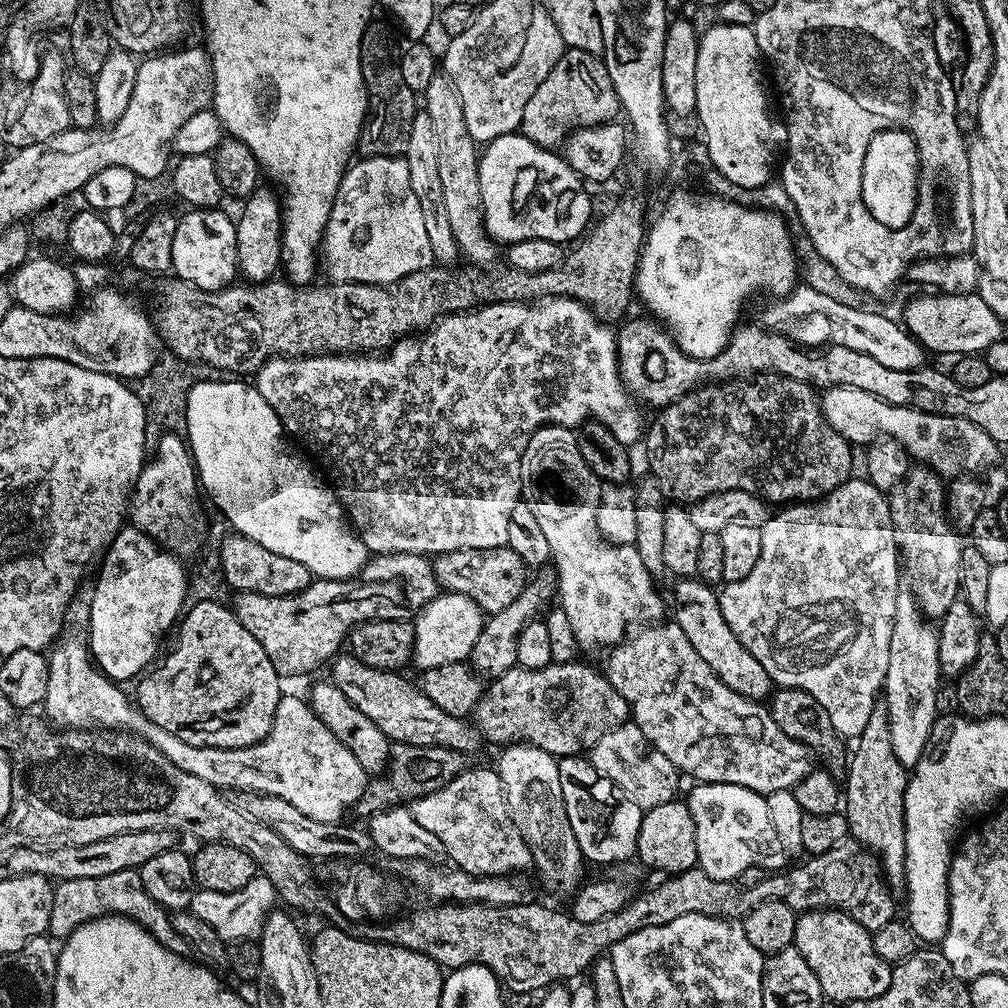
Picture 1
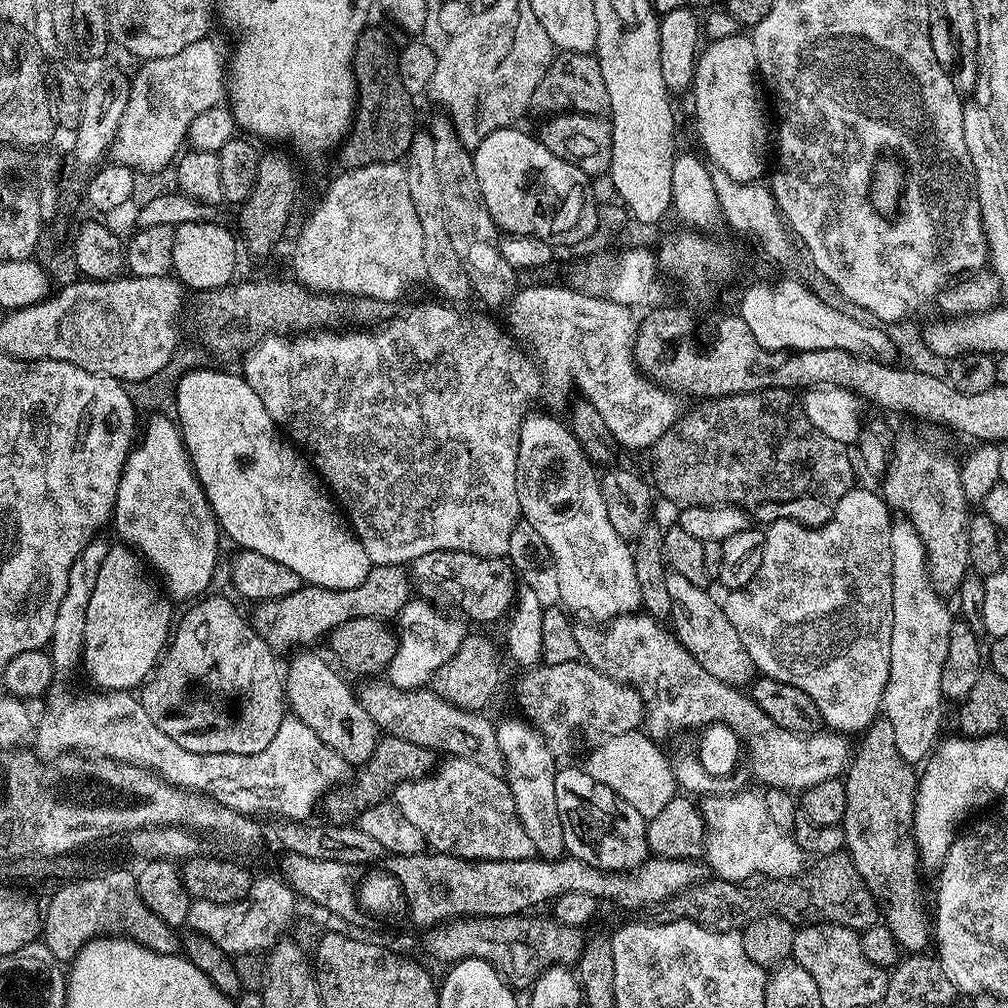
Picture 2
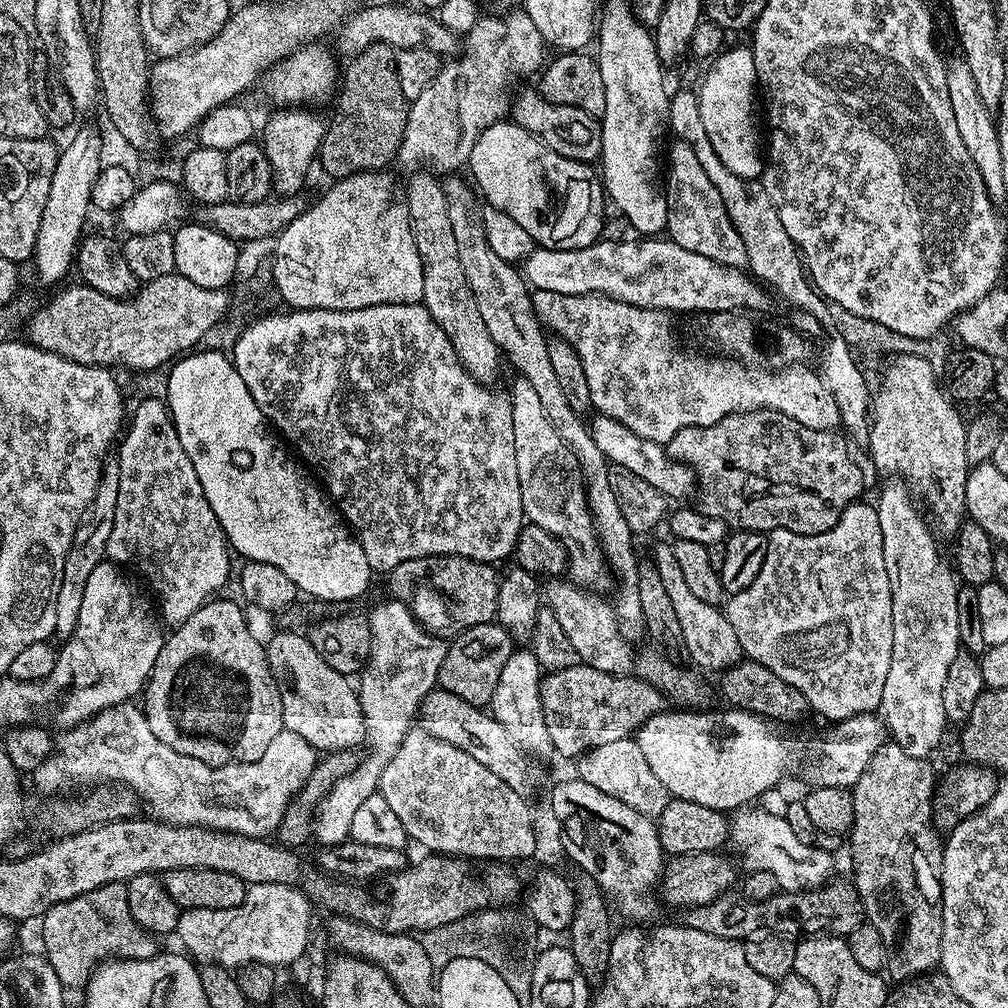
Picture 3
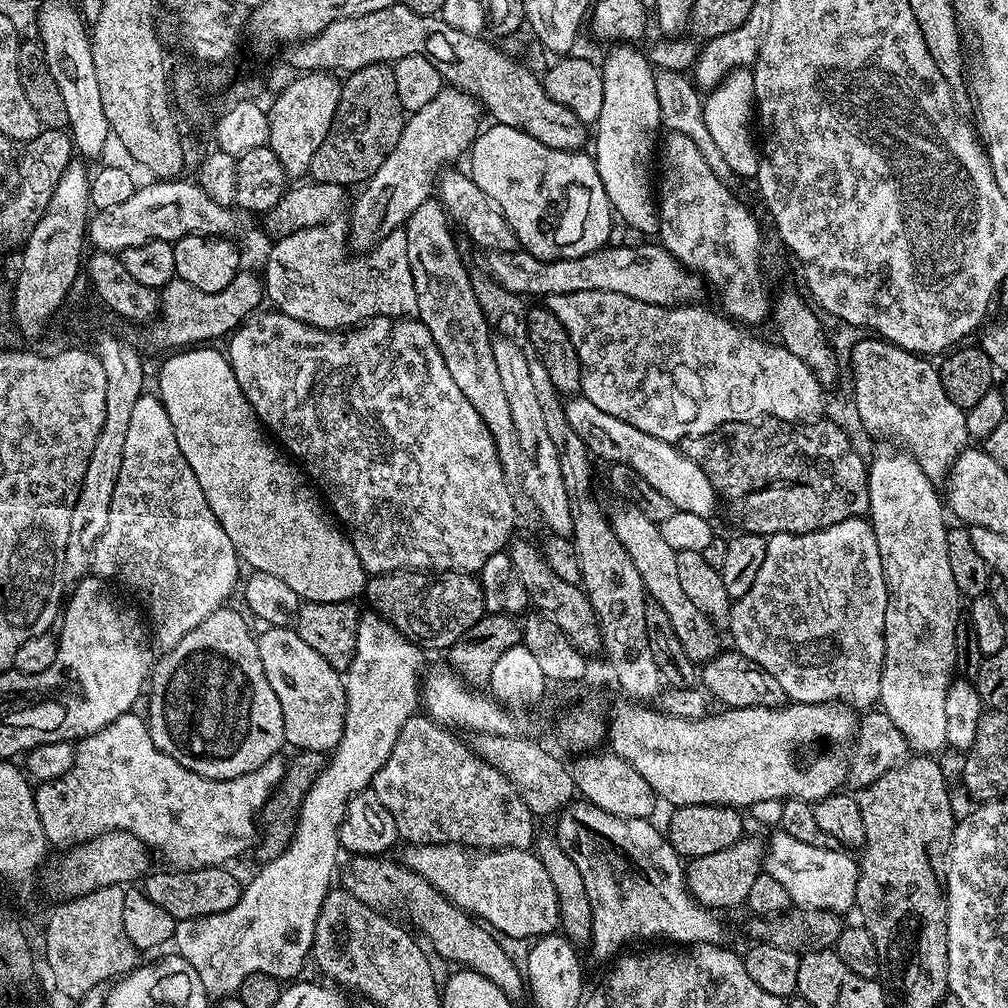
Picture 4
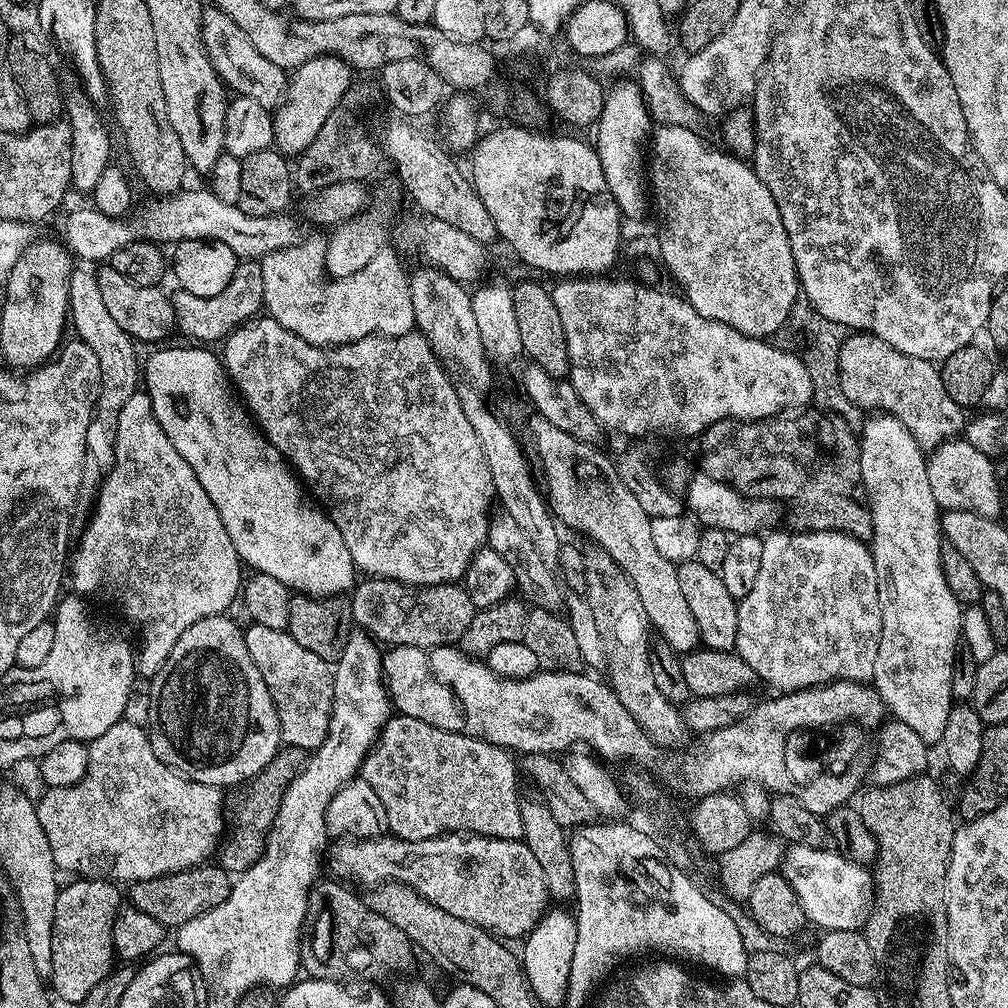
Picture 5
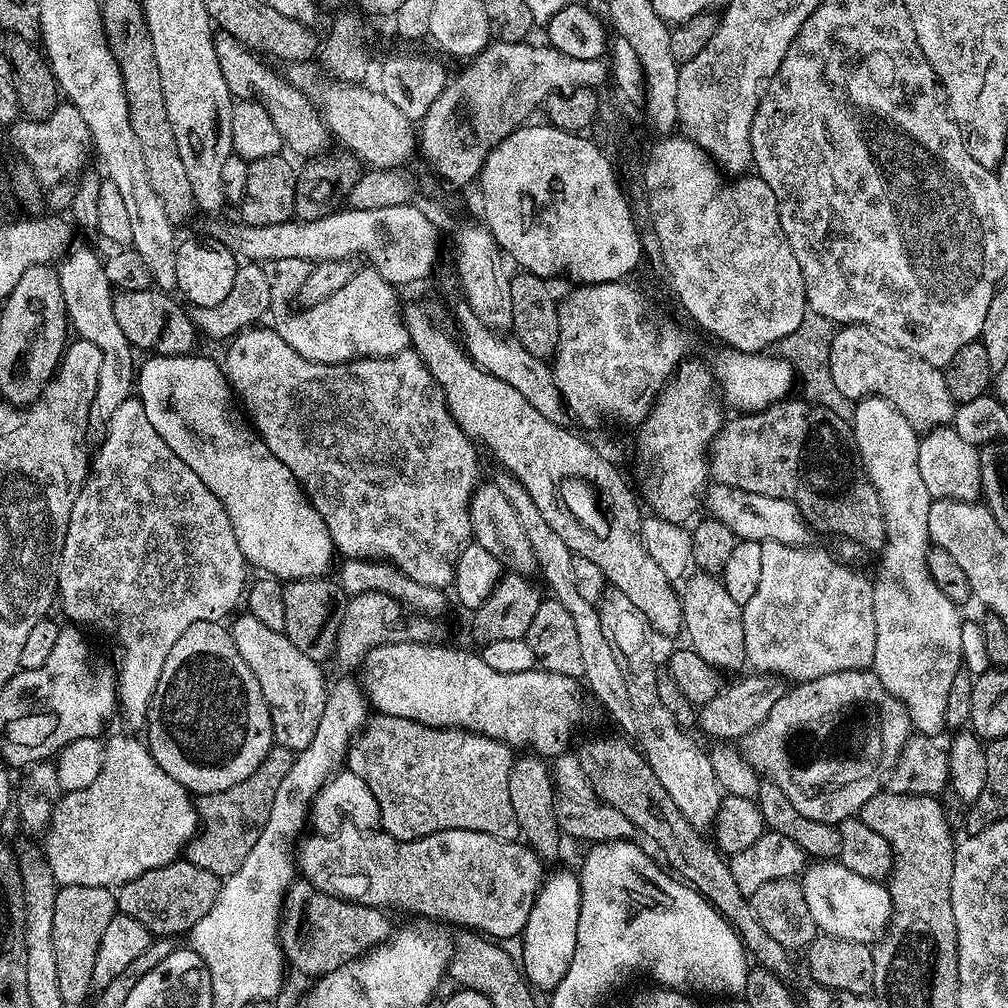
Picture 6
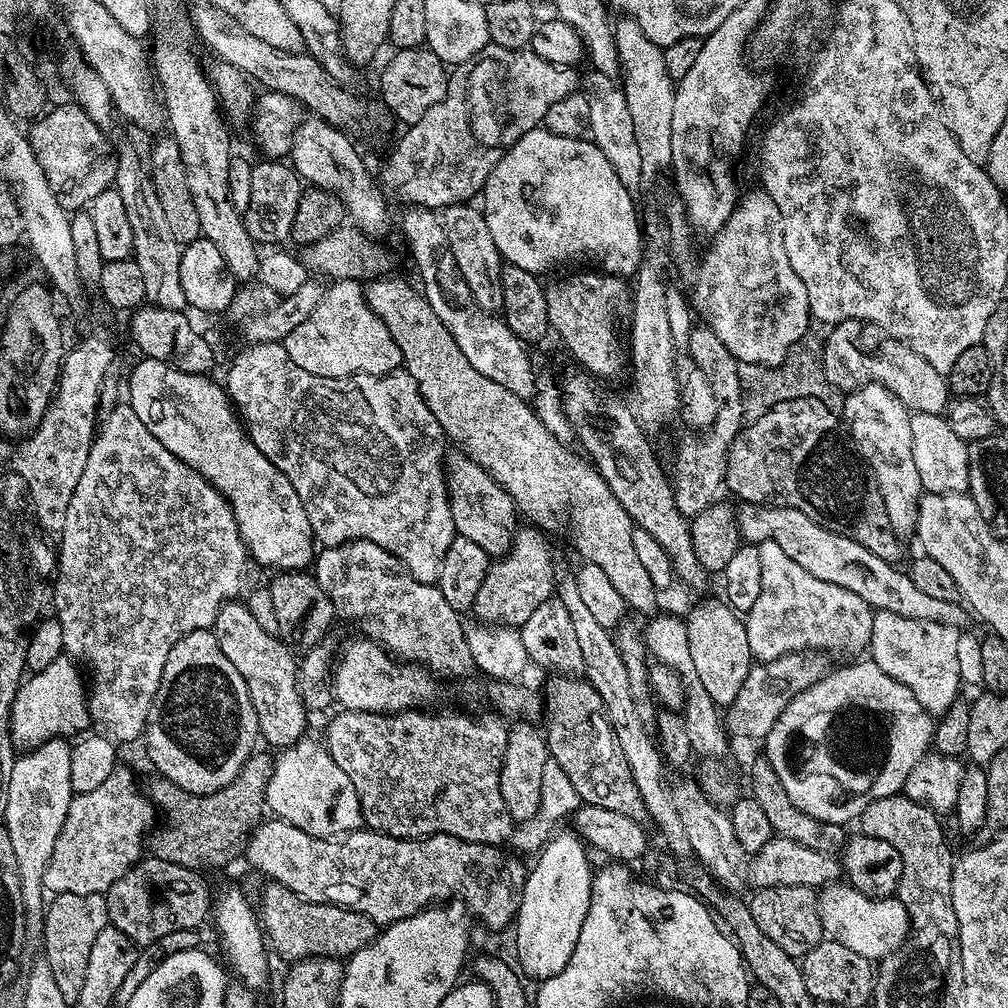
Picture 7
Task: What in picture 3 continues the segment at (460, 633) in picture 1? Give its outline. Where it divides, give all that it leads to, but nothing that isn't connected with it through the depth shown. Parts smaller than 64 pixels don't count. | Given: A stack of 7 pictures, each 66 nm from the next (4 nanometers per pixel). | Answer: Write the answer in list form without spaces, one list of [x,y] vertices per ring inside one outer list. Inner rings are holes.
[[[393,598],[386,600],[385,604],[376,604],[372,612],[367,613],[372,652],[358,673],[366,745],[372,753],[353,772],[346,773],[340,781],[337,779],[321,801],[316,812],[314,836],[324,846],[337,846],[349,839],[354,810],[358,810],[366,798],[377,795],[382,770],[386,770],[386,762],[390,762],[398,746],[402,746],[406,733],[412,731],[424,699],[437,687],[440,667],[448,653],[448,644],[425,629],[406,605]]]

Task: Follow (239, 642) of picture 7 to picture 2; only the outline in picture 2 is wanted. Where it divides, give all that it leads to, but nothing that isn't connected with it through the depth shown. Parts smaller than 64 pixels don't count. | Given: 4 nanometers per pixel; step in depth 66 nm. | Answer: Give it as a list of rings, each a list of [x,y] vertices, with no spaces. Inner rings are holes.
[[[300,650],[293,656],[296,657],[289,662],[288,668],[286,664],[286,671],[282,676],[286,704],[291,715],[310,726],[310,730],[314,730],[314,734],[318,734],[318,738],[322,738],[326,746],[342,754],[349,766],[367,763],[374,754],[378,729],[370,714],[366,714],[361,706],[359,695],[331,663],[328,665],[322,657],[315,656],[312,650]]]

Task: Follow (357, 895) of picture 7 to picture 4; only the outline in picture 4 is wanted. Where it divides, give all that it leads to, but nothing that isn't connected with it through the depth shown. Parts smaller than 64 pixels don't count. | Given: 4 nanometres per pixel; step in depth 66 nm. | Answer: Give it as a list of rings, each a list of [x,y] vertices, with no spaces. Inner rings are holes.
[[[414,844],[405,847],[402,863],[409,870],[417,872],[422,878],[426,878],[426,882],[430,882],[430,886],[437,888],[443,896],[448,897],[453,904],[457,904],[462,911],[468,913],[469,916],[483,922],[489,929],[495,930],[501,937],[509,936],[512,940],[528,940],[539,938],[555,933],[560,928],[560,906],[558,904],[558,890],[554,890],[554,882],[550,882],[550,874],[546,874],[546,869],[542,867],[542,862],[536,856],[535,851],[527,848],[470,848],[466,844]]]

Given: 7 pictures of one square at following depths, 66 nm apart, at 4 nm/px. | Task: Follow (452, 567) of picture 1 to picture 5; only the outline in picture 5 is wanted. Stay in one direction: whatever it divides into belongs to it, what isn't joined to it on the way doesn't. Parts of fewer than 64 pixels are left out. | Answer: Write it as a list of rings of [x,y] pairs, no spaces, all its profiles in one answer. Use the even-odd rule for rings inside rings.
[[[384,577],[361,579],[353,587],[350,606],[353,623],[374,640],[386,646],[406,645],[418,649],[447,647],[457,643],[478,611],[463,585],[435,584],[415,590],[407,589],[398,580]]]

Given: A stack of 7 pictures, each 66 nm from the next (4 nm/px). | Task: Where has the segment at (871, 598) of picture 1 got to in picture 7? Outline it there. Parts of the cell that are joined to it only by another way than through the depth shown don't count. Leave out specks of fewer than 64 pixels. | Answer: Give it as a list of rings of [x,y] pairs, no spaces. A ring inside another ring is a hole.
[[[767,540],[758,547],[762,554],[762,594],[758,594],[758,602],[754,602],[744,620],[746,638],[750,638],[750,650],[757,661],[782,658],[791,652],[860,652],[871,645],[874,609],[858,598],[854,590],[845,590],[842,586],[822,582],[822,578],[814,578],[814,574],[806,574],[794,558],[782,551],[778,542]]]

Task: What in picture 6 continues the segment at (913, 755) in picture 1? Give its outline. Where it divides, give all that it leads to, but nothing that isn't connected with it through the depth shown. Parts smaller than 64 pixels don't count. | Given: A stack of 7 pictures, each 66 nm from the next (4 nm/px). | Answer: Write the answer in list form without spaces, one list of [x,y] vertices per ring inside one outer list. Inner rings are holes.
[[[865,396],[864,399],[855,401],[853,416],[850,419],[852,426],[852,439],[856,442],[856,451],[860,454],[860,463],[864,466],[864,473],[870,478],[870,482],[874,486],[874,490],[878,494],[878,498],[882,502],[882,510],[884,511],[884,521],[886,522],[886,538],[884,546],[879,553],[880,559],[880,577],[875,577],[872,593],[874,594],[874,626],[876,627],[876,641],[874,642],[874,658],[872,659],[871,671],[882,682],[882,686],[886,686],[886,690],[890,690],[890,694],[894,694],[894,698],[898,698],[906,706],[906,710],[912,719],[912,727],[919,735],[939,737],[940,731],[945,731],[944,719],[946,718],[946,698],[949,697],[950,682],[954,680],[954,676],[958,674],[962,668],[960,655],[962,654],[962,615],[961,609],[950,598],[946,598],[946,594],[942,594],[942,590],[938,590],[938,586],[934,582],[934,578],[930,578],[930,570],[928,569],[928,553],[930,551],[930,541],[928,539],[928,514],[930,506],[933,502],[933,496],[926,490],[925,484],[922,483],[922,474],[918,471],[918,446],[920,445],[920,436],[917,429],[912,427],[911,422],[904,417],[899,410],[890,402],[886,402],[880,396]]]

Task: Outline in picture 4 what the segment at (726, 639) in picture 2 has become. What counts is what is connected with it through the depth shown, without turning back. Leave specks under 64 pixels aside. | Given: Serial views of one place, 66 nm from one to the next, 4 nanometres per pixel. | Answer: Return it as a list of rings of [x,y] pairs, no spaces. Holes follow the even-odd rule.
[[[624,506],[616,513],[611,513],[612,529],[622,542],[626,554],[630,554],[630,562],[638,566],[638,574],[642,574],[644,591],[655,603],[661,604],[670,616],[670,626],[674,626],[674,634],[678,634],[678,642],[682,642],[682,650],[694,662],[705,662],[721,653],[720,636],[716,633],[717,625],[690,598],[686,598],[686,593],[682,590],[682,585],[678,583],[678,558],[675,552],[662,539],[660,526],[655,524],[650,518],[646,518],[643,507]]]

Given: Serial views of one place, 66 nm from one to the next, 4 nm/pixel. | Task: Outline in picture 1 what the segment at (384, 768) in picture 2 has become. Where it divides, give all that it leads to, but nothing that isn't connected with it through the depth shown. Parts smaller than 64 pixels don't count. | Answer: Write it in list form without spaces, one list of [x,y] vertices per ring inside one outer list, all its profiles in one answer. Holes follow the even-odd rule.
[[[394,742],[389,747],[389,760],[386,775],[375,775],[368,781],[363,794],[356,803],[355,815],[367,818],[382,810],[399,807],[416,800],[426,793],[440,789],[463,772],[468,764],[467,755],[446,747],[411,746],[409,743]]]

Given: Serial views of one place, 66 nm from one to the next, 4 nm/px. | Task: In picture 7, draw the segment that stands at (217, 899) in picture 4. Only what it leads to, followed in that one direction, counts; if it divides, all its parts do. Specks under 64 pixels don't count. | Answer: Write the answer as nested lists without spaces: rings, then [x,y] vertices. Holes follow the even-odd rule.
[[[149,855],[126,870],[106,893],[109,925],[122,930],[135,944],[143,946],[174,934],[174,930],[199,929],[214,908],[214,896],[195,868],[175,865]]]

